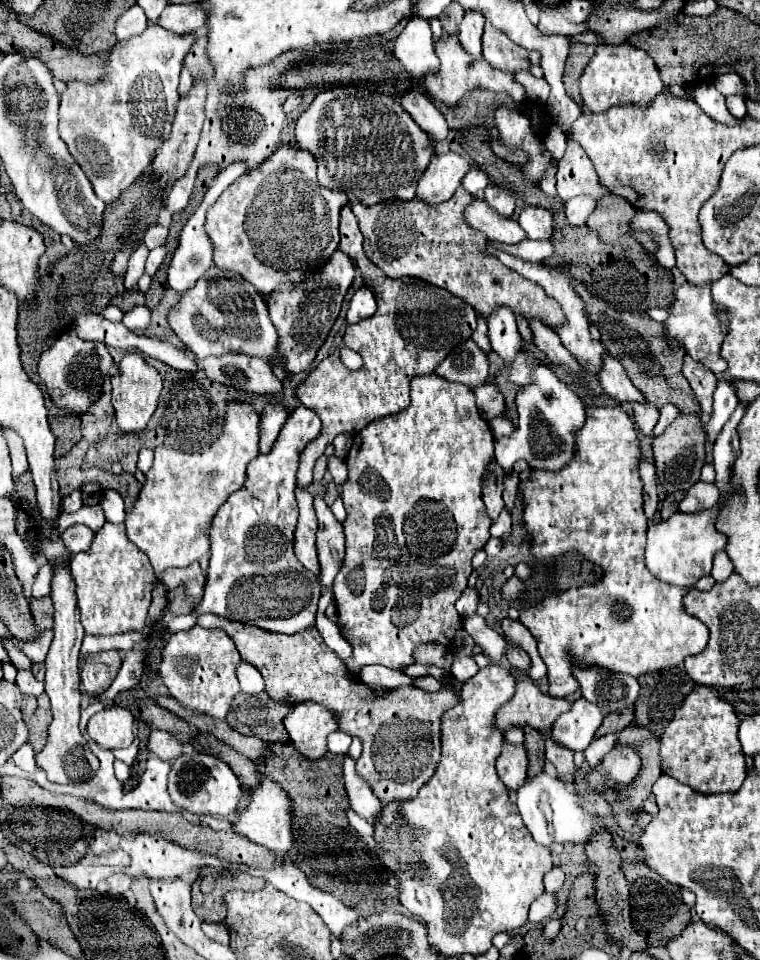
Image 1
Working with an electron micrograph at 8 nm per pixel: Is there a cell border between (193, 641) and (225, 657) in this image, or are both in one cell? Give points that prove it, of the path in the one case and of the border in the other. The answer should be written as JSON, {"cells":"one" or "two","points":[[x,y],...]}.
{"cells":"one","points":[[205,661]]}

